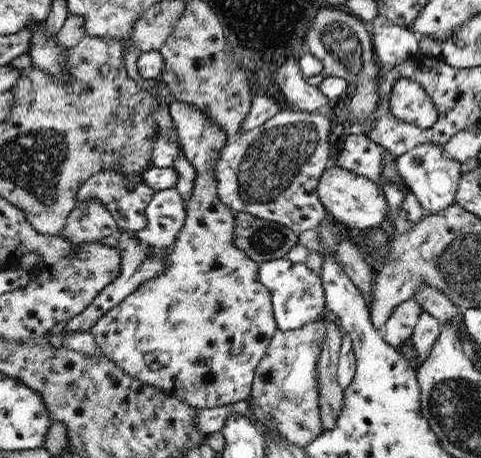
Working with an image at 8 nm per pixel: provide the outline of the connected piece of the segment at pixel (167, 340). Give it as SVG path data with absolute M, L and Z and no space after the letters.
M173 100L169 104L168 110L171 123L174 125L174 130L176 130L174 132L176 133L175 137L178 139L178 142L180 142L180 146L182 146L182 155L195 170L194 187L192 187L190 197L188 197L188 201L185 202L184 206L184 223L180 231L176 234L175 240L171 243L171 247L167 247L166 252L162 254L164 255L164 264L162 264L164 265L164 270L159 271L152 279L141 283L134 293L126 296L122 301L118 302L118 305L111 307L106 313L96 318L87 332L92 335L101 353L108 359L111 359L116 367L119 367L120 370L125 371L128 375L139 379L142 383L157 387L164 392L164 395L176 397L176 399L181 400L186 403L186 405L192 406L197 410L220 407L238 401L245 401L249 397L256 366L260 358L264 355L272 334L277 330L277 325L275 324L271 310L270 294L258 279L258 264L254 263L254 261L250 261L248 257L244 257L244 253L238 251L239 249L234 245L235 213L222 202L218 202L218 199L216 199L214 195L214 162L218 160L220 150L222 150L224 143L227 143L229 139L224 135L224 131L220 131L218 124L212 121L212 119L206 119L207 115L203 114L203 111L199 110L196 106Z

